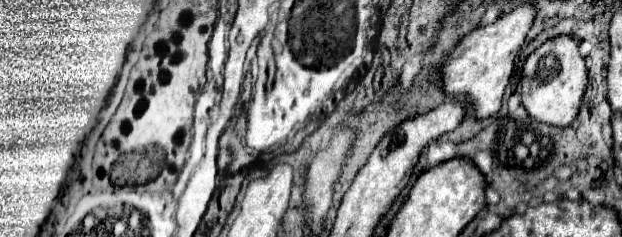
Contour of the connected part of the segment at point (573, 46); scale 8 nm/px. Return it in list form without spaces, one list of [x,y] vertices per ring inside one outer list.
[[[560,35],[548,39],[542,47],[526,57],[524,63],[530,63],[530,75],[522,71],[522,105],[534,121],[554,125],[554,127],[568,127],[574,117],[578,115],[578,107],[586,89],[588,73],[586,63],[578,53],[578,43],[572,37]]]

